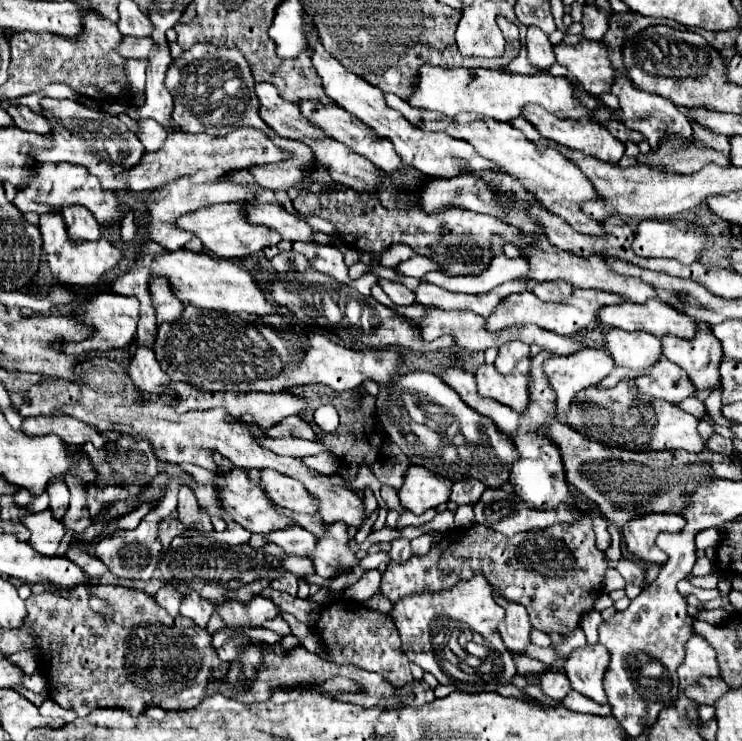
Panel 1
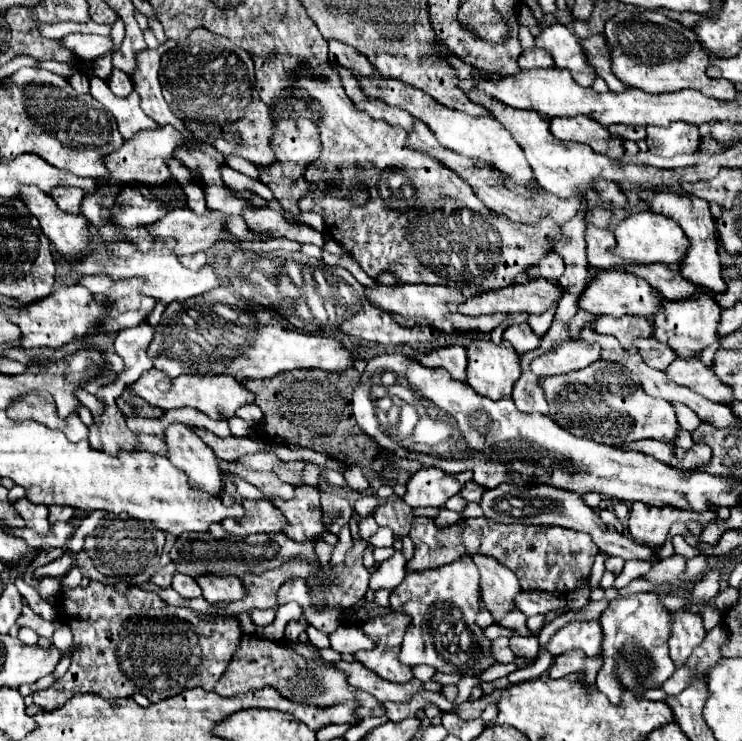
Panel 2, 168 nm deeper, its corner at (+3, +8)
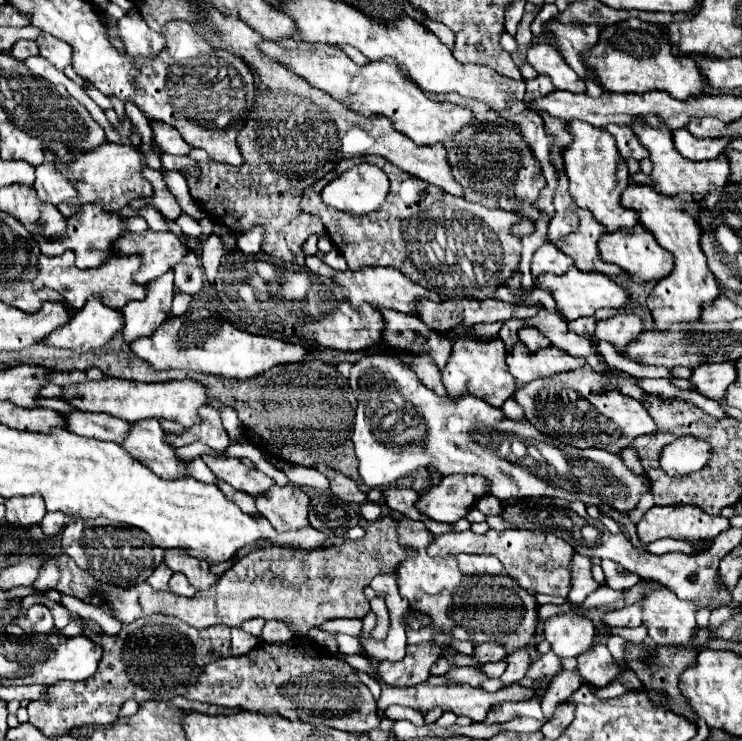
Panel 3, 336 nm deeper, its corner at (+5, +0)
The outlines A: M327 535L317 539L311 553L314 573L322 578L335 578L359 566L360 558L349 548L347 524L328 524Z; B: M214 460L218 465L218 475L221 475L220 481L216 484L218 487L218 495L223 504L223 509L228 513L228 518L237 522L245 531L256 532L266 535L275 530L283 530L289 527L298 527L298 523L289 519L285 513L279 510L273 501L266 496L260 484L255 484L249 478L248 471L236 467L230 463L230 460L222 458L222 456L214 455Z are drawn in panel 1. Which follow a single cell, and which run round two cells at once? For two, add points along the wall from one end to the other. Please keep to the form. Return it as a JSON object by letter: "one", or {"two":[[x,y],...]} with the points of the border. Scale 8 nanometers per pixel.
{"A":"one","B":"one"}

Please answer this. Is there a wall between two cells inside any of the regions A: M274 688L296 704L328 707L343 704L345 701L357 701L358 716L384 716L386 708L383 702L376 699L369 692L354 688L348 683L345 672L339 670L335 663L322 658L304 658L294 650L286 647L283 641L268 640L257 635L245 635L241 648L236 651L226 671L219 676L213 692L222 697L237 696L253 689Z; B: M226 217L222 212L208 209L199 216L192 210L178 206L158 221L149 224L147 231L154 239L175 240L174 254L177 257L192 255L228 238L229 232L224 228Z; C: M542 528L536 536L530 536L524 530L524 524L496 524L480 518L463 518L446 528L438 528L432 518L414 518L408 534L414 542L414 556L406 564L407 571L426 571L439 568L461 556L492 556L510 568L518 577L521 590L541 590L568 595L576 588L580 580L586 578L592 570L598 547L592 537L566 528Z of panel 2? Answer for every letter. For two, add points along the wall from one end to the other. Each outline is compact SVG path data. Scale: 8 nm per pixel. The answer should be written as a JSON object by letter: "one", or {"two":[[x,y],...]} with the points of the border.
{"A":"one","B":"one","C":"one"}

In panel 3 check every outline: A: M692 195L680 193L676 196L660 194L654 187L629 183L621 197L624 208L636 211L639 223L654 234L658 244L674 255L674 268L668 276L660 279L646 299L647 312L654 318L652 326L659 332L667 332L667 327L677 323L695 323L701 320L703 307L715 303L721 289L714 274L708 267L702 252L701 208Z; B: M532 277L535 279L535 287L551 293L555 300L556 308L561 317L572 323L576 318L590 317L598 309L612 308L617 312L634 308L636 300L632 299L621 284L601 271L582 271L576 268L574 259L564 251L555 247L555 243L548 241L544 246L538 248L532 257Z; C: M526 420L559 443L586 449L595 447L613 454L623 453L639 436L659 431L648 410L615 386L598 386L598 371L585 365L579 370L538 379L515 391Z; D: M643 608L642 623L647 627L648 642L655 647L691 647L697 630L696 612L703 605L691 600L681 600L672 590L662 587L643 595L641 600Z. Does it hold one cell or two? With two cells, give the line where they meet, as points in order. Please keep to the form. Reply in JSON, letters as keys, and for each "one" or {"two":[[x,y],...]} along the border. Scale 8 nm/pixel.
{"A":"one","B":{"two":[[574,265],[561,274],[542,274],[535,279]]},"C":"one","D":"one"}

